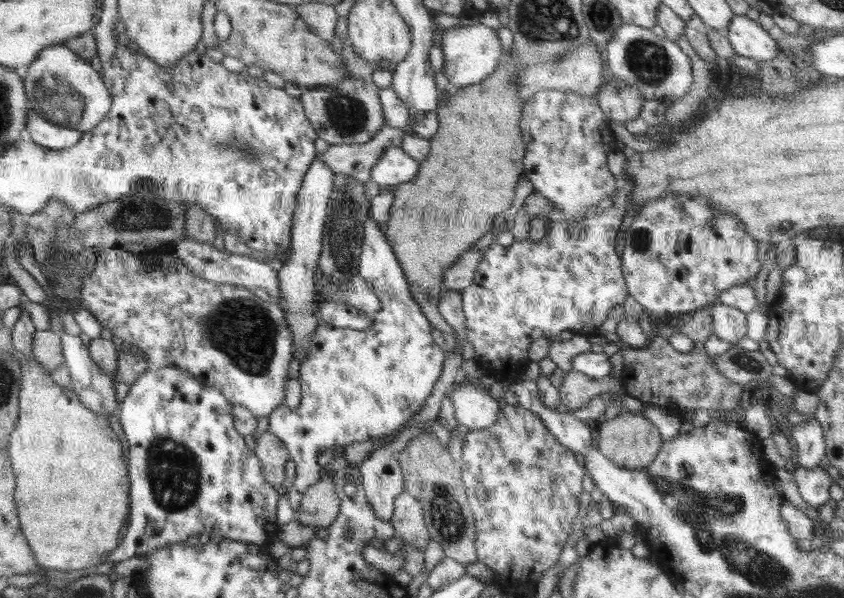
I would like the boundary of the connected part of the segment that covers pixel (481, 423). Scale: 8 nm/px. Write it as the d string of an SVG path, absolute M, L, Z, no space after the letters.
M456 383L448 395L456 421L469 430L489 428L498 420L502 402L496 401L484 388Z

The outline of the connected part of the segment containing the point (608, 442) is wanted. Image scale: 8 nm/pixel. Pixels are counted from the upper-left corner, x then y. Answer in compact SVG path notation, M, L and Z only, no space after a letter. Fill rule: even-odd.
M622 412L613 420L607 420L598 426L598 450L610 461L628 469L644 469L648 467L660 451L662 438L658 430L641 413Z

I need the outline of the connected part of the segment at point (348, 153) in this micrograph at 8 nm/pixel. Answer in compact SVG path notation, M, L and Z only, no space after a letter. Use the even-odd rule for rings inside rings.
M384 125L368 142L364 144L330 145L325 152L316 157L334 173L350 175L355 180L371 180L371 168L390 147L400 147L406 128L394 128Z

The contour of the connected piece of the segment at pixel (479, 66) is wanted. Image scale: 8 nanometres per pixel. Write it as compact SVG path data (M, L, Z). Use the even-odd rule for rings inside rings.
M482 23L466 27L450 27L443 32L444 70L442 73L450 81L452 89L479 84L496 72L500 58L503 58L502 46L497 33L498 31Z

